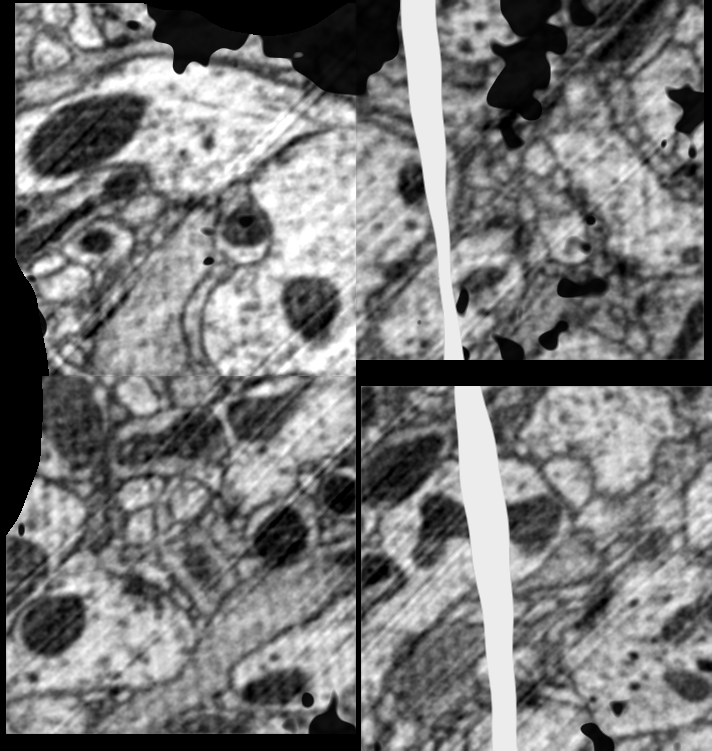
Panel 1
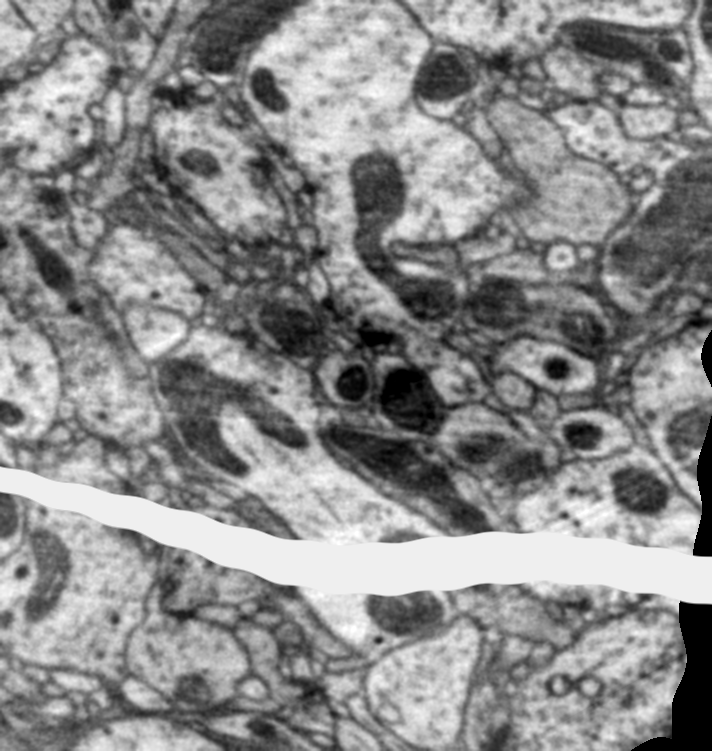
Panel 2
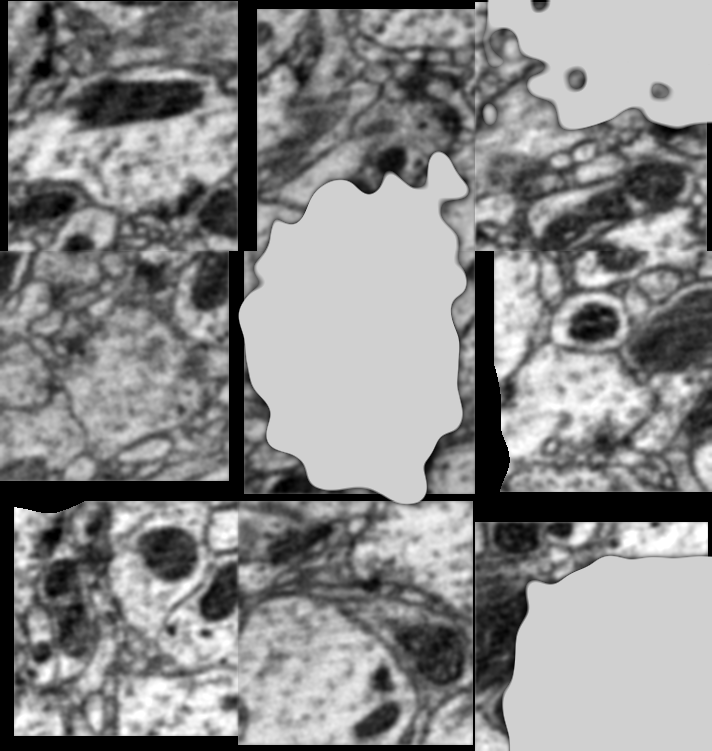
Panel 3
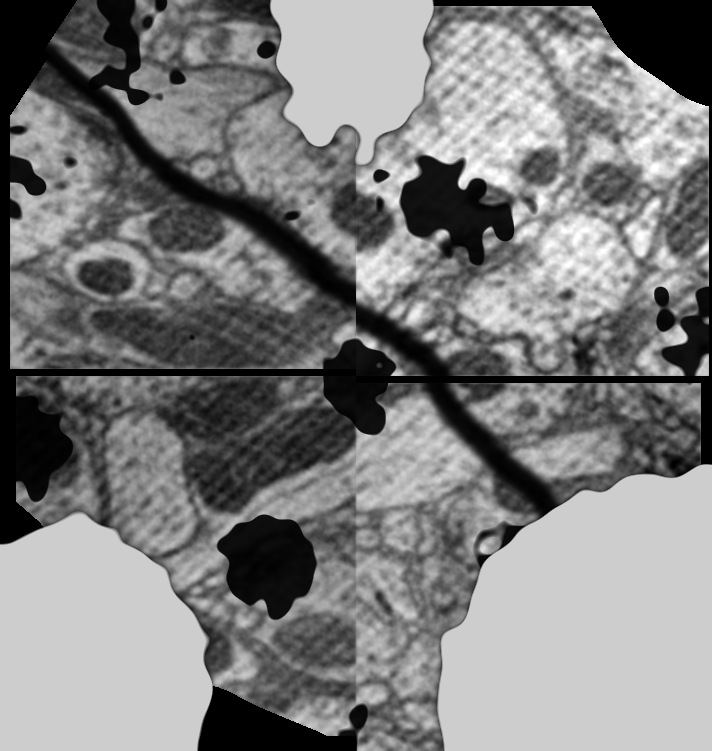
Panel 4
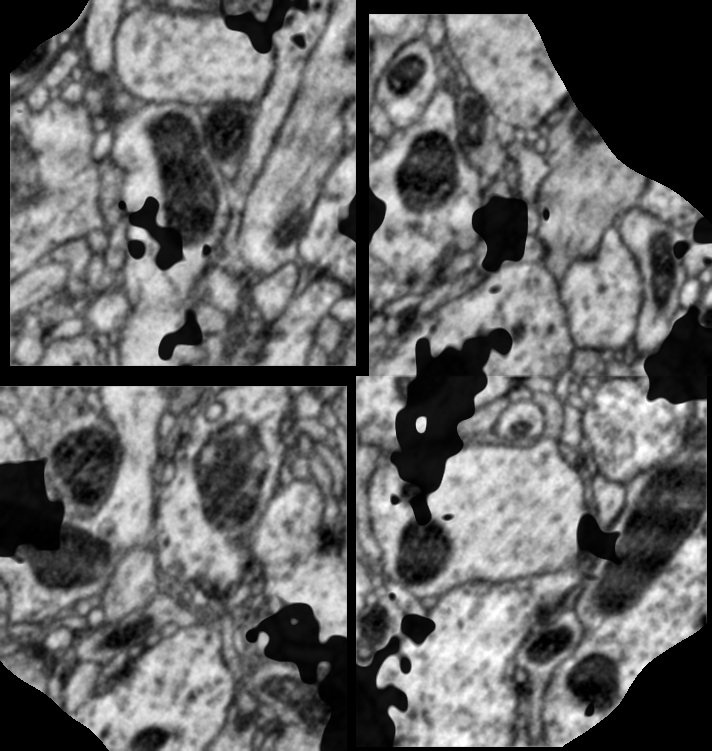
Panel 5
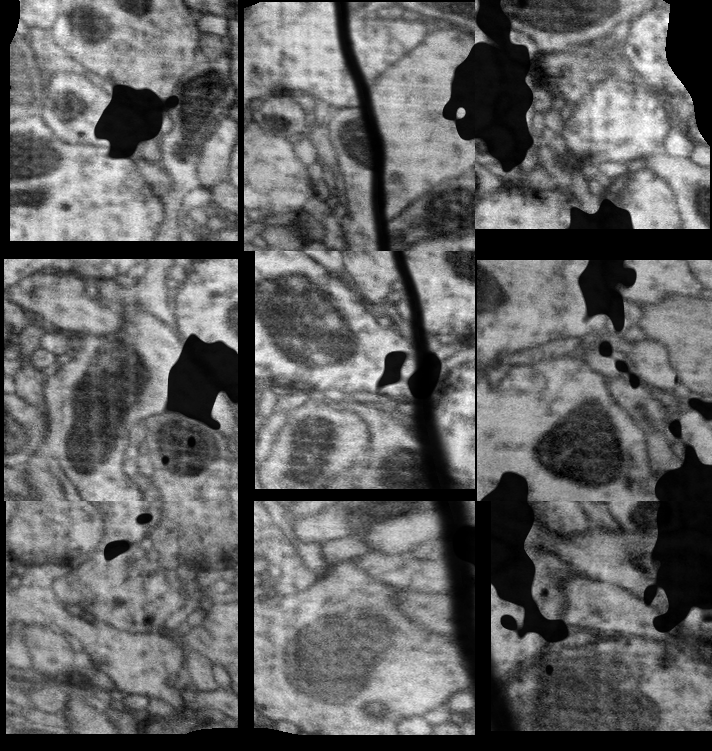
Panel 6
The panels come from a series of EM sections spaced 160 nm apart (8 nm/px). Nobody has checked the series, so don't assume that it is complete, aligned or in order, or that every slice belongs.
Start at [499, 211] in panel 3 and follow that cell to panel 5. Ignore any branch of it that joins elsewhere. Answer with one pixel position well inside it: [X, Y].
[533, 168]

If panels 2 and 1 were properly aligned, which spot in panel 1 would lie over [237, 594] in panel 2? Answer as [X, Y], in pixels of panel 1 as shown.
[463, 688]

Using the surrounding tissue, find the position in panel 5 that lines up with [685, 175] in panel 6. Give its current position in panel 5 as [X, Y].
[665, 289]

